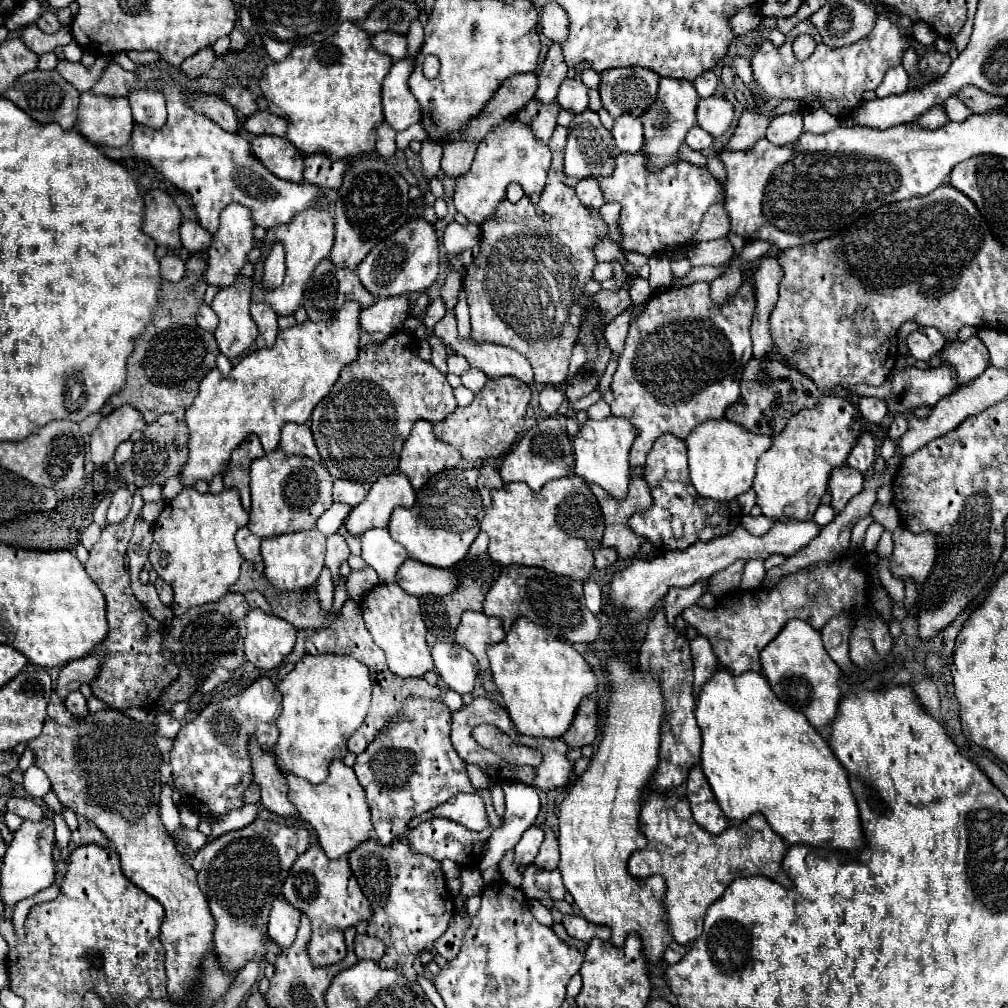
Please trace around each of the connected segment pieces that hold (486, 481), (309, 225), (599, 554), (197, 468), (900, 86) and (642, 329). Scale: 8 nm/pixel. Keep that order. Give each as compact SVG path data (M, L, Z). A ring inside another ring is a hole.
M484 464L484 466L480 468L478 494L480 494L480 498L482 498L482 502L484 502L486 508L490 506L490 490L492 490L492 488L500 488L502 484L504 484L504 482L502 482L502 478L500 478L500 474L498 474L496 468L492 468L492 466L488 466L488 464Z
M308 208L308 210L300 212L300 214L296 214L292 222L280 224L276 228L268 228L266 238L262 240L262 248L260 248L260 263L264 262L272 242L276 242L276 240L280 240L284 244L284 248L286 248L286 276L284 276L284 282L276 290L265 291L261 284L263 266L257 266L257 263L255 263L252 280L254 280L254 287L256 283L256 287L251 293L251 299L252 302L266 302L278 316L290 316L300 308L306 282L312 276L316 264L320 264L320 260L330 256L330 250L332 250L332 244L334 244L334 220L332 220L330 210Z
M598 548L594 552L594 558L596 558L596 568L608 568L618 560L614 548Z
M356 302L344 304L344 308L334 316L330 322L304 322L300 326L292 326L278 332L276 344L272 348L256 350L244 356L228 376L222 376L216 368L204 376L200 382L200 392L196 402L186 412L186 426L188 426L188 460L180 472L182 486L192 488L198 480L210 482L216 474L224 474L228 470L230 454L238 444L242 444L250 434L256 434L266 452L278 448L280 444L280 430L284 424L306 424L310 420L312 408L330 392L332 384L338 380L338 374L344 366L356 360L358 356L358 340L360 340L360 326L358 326L360 306Z
M894 66L894 68L888 68L882 84L876 88L876 94L884 98L892 94L904 94L906 90L908 90L908 74L902 66Z
M694 282L682 288L654 292L644 310L630 322L626 348L618 360L612 378L612 392L616 402L612 414L628 418L636 428L636 440L630 448L630 466L642 468L656 436L670 432L684 440L696 426L706 420L720 420L728 406L740 396L740 376L744 364L752 358L750 322L756 308L756 298L750 282L742 282L738 292L724 304L710 300L710 282Z

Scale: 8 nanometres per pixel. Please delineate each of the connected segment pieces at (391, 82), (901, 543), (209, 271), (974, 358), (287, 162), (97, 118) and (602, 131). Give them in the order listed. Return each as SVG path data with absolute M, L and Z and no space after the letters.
M400 60L392 64L382 84L382 108L386 122L396 130L406 130L420 122L420 104L408 88L408 76L412 72L412 60Z
M908 528L892 532L894 552L890 556L890 572L898 580L924 582L936 560L936 538L930 532L914 534Z
M230 204L228 208L224 208L224 212L220 214L220 226L212 234L212 244L206 250L208 252L208 260L206 260L208 266L206 266L206 272L204 272L206 284L214 284L218 288L234 284L240 268L246 264L246 254L254 248L252 228L254 228L254 222L252 222L246 206Z
M970 336L968 340L952 342L942 350L942 362L950 364L956 370L956 384L962 388L968 380L974 380L980 372L990 366L988 348L978 336Z
M254 136L250 140L250 152L278 178L290 182L302 182L304 156L278 136Z
M84 92L80 96L78 128L80 134L96 146L124 146L134 128L128 98L108 98Z
M584 110L578 114L584 124L572 124L568 128L568 142L566 142L566 156L564 156L564 172L566 176L584 180L584 178L604 178L612 174L614 158L620 154L616 148L612 134L602 126L600 118L592 110Z

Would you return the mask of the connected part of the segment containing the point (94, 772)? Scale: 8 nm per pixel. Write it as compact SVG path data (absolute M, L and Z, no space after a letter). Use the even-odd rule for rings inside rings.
M54 694L48 704L48 716L42 728L42 734L28 742L28 748L36 756L36 766L46 772L52 782L52 790L56 792L62 806L74 810L76 814L94 822L112 842L116 852L120 854L122 872L146 894L156 898L164 906L164 922L160 928L160 942L166 950L166 986L168 1000L176 1004L192 1004L192 994L200 986L200 966L206 954L214 950L214 920L208 908L204 894L196 882L196 870L182 858L182 854L172 844L174 840L168 836L166 828L158 816L158 796L160 796L160 764L162 756L156 748L154 728L140 724L118 710L102 710L96 714L88 714L84 720L74 718L64 702Z

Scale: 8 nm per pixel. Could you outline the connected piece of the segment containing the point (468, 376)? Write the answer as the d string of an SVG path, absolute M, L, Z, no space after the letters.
M470 368L466 374L462 374L462 384L476 394L476 392L480 392L484 388L486 376L484 376L484 372L480 372L476 368Z

